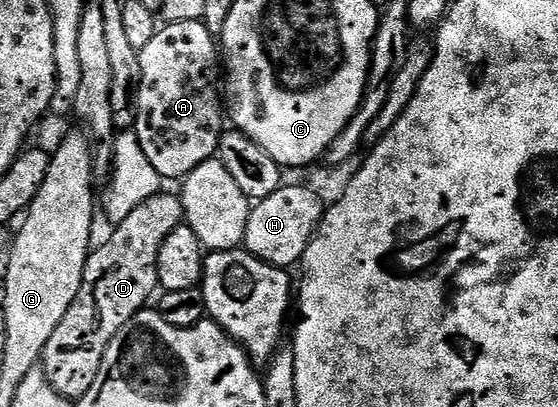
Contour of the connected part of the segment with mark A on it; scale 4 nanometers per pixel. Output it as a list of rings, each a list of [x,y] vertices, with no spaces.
[[[204,20],[171,21],[162,24],[155,39],[151,39],[151,43],[147,43],[147,47],[139,52],[141,89],[153,89],[153,110],[150,113],[142,112],[139,117],[141,146],[153,160],[155,171],[159,171],[161,178],[184,179],[191,171],[195,171],[195,167],[199,167],[199,163],[217,157],[217,145],[227,125],[227,117],[223,112],[223,61],[219,56],[218,38],[205,26]]]

